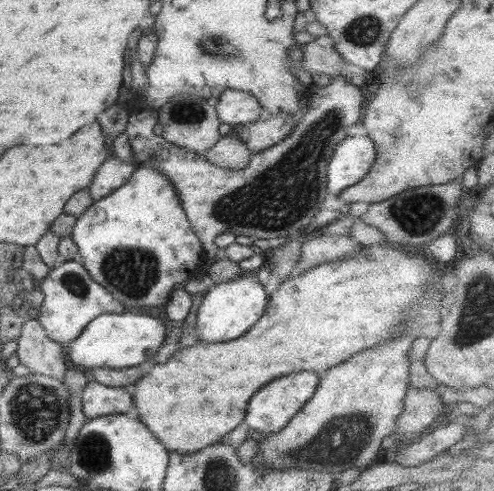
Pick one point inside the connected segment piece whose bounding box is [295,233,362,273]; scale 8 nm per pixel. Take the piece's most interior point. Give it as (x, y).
(323, 249)

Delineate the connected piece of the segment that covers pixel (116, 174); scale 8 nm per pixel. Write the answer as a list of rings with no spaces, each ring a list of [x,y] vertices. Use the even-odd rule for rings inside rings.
[[[117,157],[105,160],[95,172],[90,183],[90,195],[93,201],[101,200],[118,187],[127,183],[136,168],[130,161],[122,161]]]

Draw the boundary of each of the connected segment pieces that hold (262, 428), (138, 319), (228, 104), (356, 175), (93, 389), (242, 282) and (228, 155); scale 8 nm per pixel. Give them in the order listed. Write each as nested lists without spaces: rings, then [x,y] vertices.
[[[307,370],[291,372],[289,375],[272,379],[252,395],[243,425],[263,434],[280,432],[314,394],[318,381],[320,381],[319,374]]]
[[[106,313],[93,318],[76,340],[68,346],[68,356],[77,369],[126,368],[149,365],[167,337],[166,324],[156,317],[142,314]]]
[[[236,89],[223,90],[215,109],[220,122],[233,127],[257,121],[265,115],[254,95]]]
[[[348,136],[342,142],[338,143],[336,148],[334,148],[334,153],[332,153],[330,161],[328,161],[328,194],[339,196],[345,188],[362,180],[376,160],[376,151],[374,142],[368,136],[362,136],[362,138]]]
[[[96,381],[88,382],[80,394],[82,397],[82,412],[86,419],[108,414],[124,414],[138,419],[138,410],[132,402],[130,389],[112,387]]]
[[[246,273],[232,282],[215,283],[203,294],[197,312],[196,333],[203,343],[224,343],[243,336],[266,312],[268,296],[255,274]]]
[[[231,134],[225,137],[221,136],[212,148],[202,155],[220,168],[238,170],[246,168],[253,153],[244,142]]]

